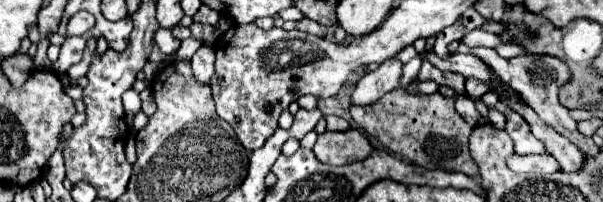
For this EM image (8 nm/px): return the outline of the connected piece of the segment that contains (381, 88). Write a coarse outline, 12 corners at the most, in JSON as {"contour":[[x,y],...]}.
{"contour":[[390,58],[364,74],[352,104],[380,100],[400,88],[400,60]]}

